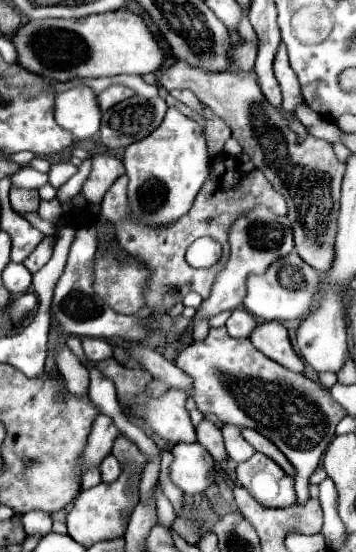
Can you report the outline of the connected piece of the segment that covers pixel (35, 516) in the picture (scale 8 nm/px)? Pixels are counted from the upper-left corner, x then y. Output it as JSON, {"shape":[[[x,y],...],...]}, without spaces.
{"shape":[[[29,511],[21,515],[21,521],[25,525],[27,535],[35,535],[35,533],[47,535],[52,531],[52,518],[49,513],[43,513],[43,511]]]}

